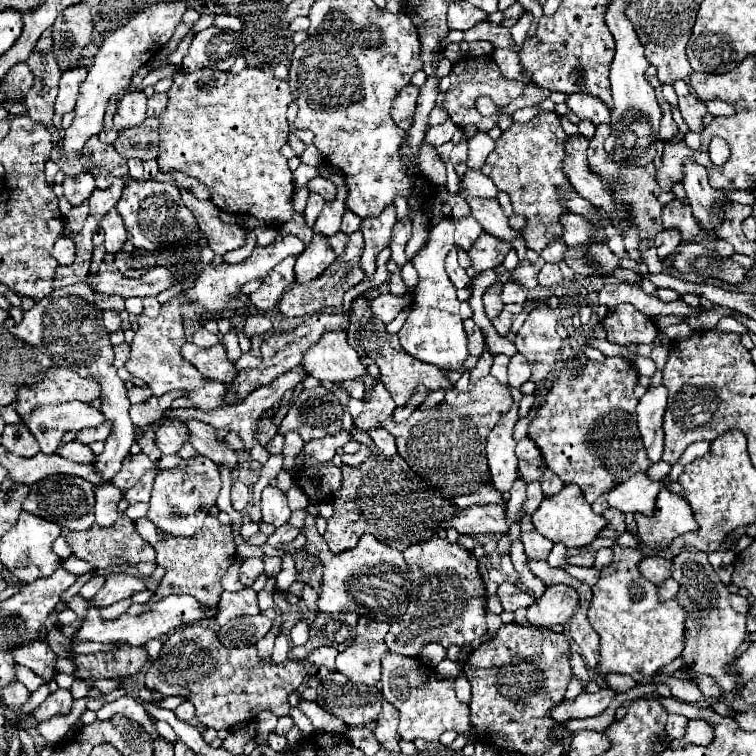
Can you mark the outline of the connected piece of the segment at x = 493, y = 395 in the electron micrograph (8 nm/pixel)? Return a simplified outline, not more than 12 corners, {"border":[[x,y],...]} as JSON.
{"border":[[493,375],[391,419],[381,381],[355,425],[383,425],[397,453],[463,509],[505,505],[485,437],[509,411]]}

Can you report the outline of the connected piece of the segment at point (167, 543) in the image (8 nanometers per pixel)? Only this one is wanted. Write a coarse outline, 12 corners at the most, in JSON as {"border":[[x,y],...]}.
{"border":[[209,515],[193,537],[141,517],[165,577],[149,603],[173,593],[209,607],[235,561],[229,525]]}

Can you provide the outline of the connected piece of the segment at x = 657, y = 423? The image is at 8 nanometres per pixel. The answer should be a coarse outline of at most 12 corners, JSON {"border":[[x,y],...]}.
{"border":[[665,387],[637,405],[637,425],[651,463],[661,461]]}

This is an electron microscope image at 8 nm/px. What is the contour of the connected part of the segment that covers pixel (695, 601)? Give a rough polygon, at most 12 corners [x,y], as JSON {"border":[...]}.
{"border":[[683,547],[671,577],[687,611],[689,679],[727,699],[749,601],[729,593],[703,551]]}

